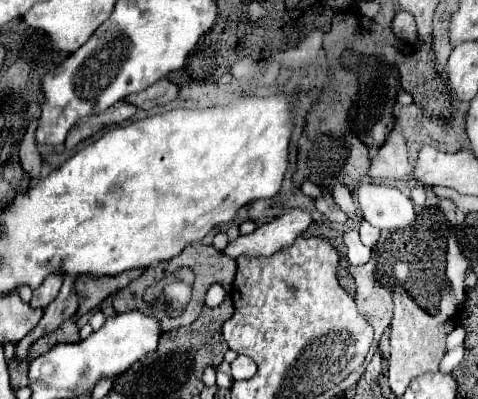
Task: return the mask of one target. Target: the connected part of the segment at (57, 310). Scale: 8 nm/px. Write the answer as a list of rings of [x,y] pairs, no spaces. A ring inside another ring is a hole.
[[[66,275],[64,277],[64,285],[58,293],[58,297],[44,309],[44,317],[40,319],[40,323],[16,345],[16,357],[24,359],[28,347],[42,335],[52,333],[54,329],[60,327],[62,321],[66,319],[74,319],[78,311],[78,295],[76,295],[76,277]]]

